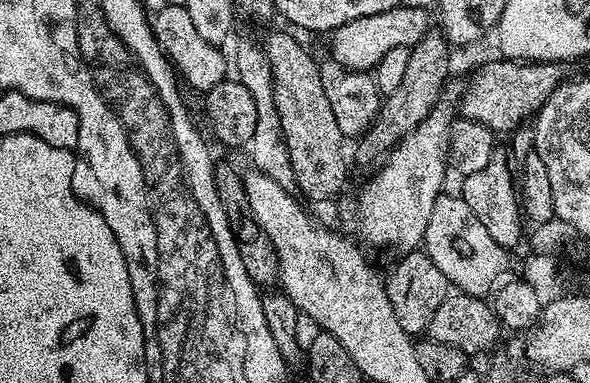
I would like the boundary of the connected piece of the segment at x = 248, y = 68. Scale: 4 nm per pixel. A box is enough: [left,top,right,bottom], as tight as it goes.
[233,44,298,195]

